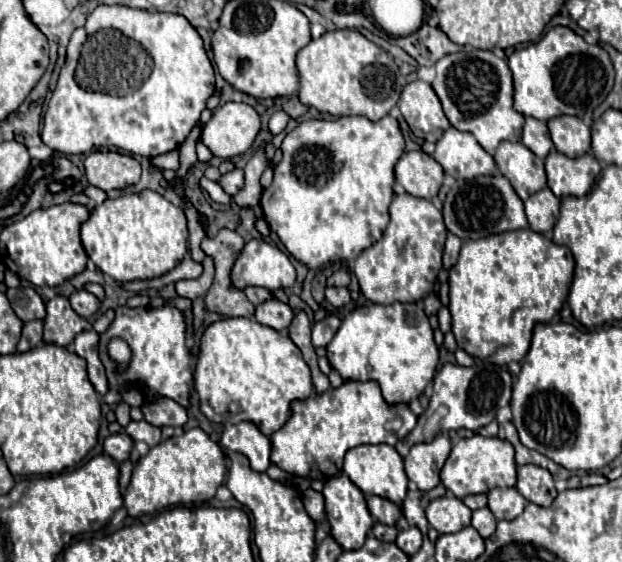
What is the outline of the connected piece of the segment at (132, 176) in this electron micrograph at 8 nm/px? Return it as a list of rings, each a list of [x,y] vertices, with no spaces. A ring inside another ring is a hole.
[[[92,152],[84,160],[84,168],[88,182],[104,192],[126,188],[140,180],[140,164],[120,152]]]

